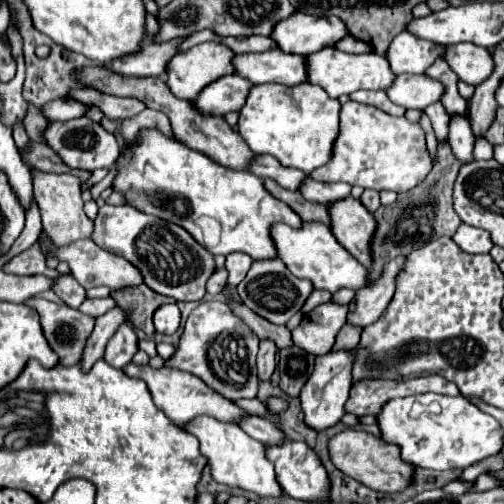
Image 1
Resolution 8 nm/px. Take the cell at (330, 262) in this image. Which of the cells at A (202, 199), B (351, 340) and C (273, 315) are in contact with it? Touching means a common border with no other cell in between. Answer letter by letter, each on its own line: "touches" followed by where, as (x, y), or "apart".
A: touches (272, 237)
B: apart
C: touches (295, 275)

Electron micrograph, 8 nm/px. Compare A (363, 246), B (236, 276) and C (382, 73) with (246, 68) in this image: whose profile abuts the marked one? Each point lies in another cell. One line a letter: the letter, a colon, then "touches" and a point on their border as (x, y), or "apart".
A: apart
B: apart
C: touches (305, 68)

